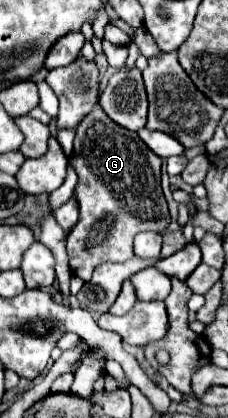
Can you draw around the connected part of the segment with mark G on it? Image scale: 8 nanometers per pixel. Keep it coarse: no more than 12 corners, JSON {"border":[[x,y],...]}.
{"border":[[100,106],[74,138],[72,274],[164,232],[162,158]]}

